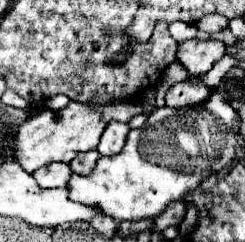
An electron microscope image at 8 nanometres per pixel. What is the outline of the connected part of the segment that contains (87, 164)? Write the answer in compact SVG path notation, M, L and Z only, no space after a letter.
M89 150L87 154L79 154L75 160L69 162L71 170L77 172L77 174L91 174L93 168L95 168L95 162L101 158L101 154L97 150Z

